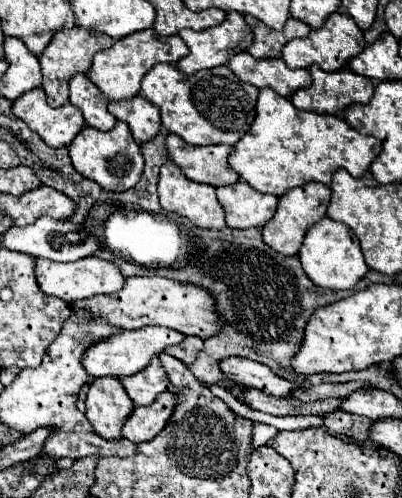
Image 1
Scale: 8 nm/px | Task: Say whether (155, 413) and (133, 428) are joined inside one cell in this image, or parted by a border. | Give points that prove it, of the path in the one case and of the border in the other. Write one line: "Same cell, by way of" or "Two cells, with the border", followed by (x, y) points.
Same cell, by way of (145, 425)

